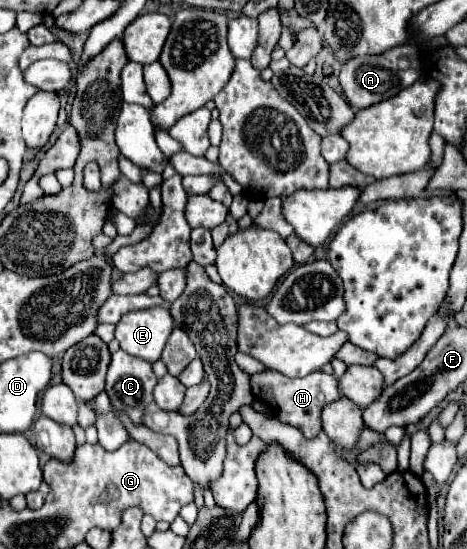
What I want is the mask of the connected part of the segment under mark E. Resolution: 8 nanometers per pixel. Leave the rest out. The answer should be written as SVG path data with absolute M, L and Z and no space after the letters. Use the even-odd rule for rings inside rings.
M149 308L125 314L115 330L121 348L131 356L155 362L161 358L165 342L169 340L175 324L165 308Z

